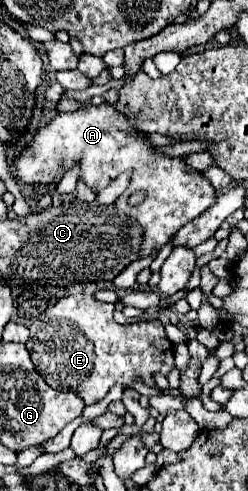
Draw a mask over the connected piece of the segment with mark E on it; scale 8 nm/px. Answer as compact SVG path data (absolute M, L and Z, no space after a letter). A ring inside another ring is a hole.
M77 293L61 297L49 311L29 325L27 349L39 375L57 391L77 393L85 405L99 403L113 385L143 383L155 387L155 373L169 375L175 369L173 343L163 325L155 321L119 325L113 319L115 303L97 301Z

